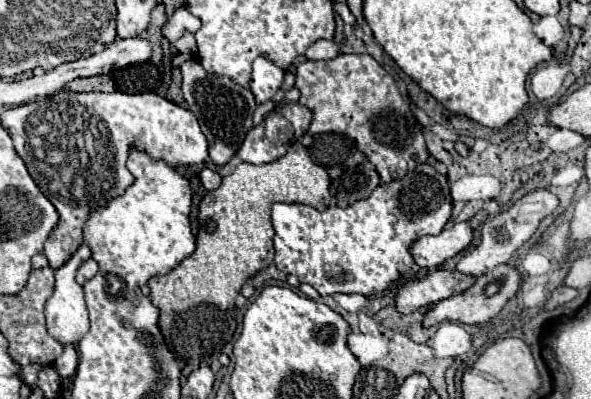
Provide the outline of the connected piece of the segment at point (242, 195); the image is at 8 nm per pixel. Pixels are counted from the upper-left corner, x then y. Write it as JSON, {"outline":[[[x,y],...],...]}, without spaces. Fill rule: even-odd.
{"outline":[[[294,142],[294,144],[288,148],[288,152],[286,152],[282,158],[278,158],[276,162],[268,162],[268,164],[260,164],[260,166],[248,164],[248,162],[238,164],[236,170],[234,170],[230,176],[222,178],[220,188],[208,192],[208,194],[202,198],[200,208],[198,208],[198,236],[196,236],[196,250],[194,250],[194,254],[192,254],[188,260],[182,260],[182,262],[180,262],[174,270],[170,270],[168,274],[154,276],[154,278],[150,278],[150,282],[148,282],[152,304],[160,310],[160,330],[162,330],[166,342],[168,342],[168,348],[172,350],[172,354],[176,354],[178,360],[182,360],[184,364],[192,364],[192,366],[196,368],[204,358],[208,358],[208,356],[212,356],[212,354],[220,354],[220,350],[224,348],[224,344],[232,338],[232,334],[234,334],[234,330],[236,330],[236,318],[234,318],[234,312],[232,312],[232,310],[236,308],[236,296],[240,294],[240,288],[246,284],[248,278],[252,278],[256,272],[268,268],[268,266],[272,264],[272,260],[274,260],[272,222],[270,222],[272,204],[274,204],[274,202],[298,202],[298,204],[312,206],[312,208],[316,208],[316,210],[326,210],[330,198],[332,198],[332,196],[330,196],[330,176],[328,176],[328,172],[326,172],[322,166],[318,166],[318,164],[314,164],[314,162],[310,160],[310,154],[308,154],[306,146],[300,144],[300,142]]]}

